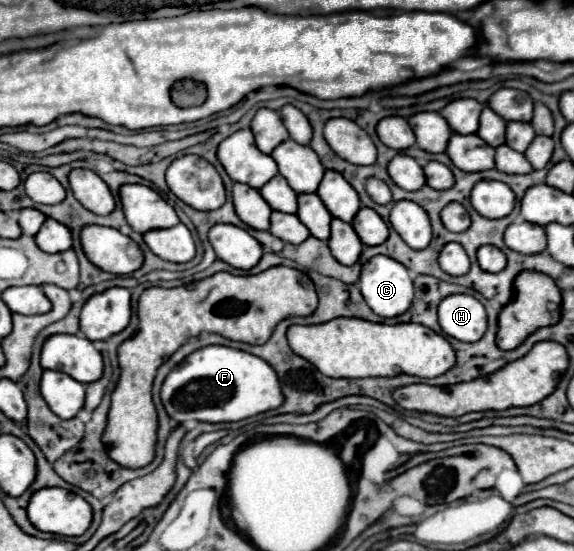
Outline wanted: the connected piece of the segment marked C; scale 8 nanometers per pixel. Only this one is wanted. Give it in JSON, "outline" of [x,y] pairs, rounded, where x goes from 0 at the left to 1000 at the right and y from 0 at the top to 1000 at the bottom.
{"outline":[[[655,463],[631,481],[627,528],[662,575],[700,572],[721,539],[714,492],[672,463]]]}

